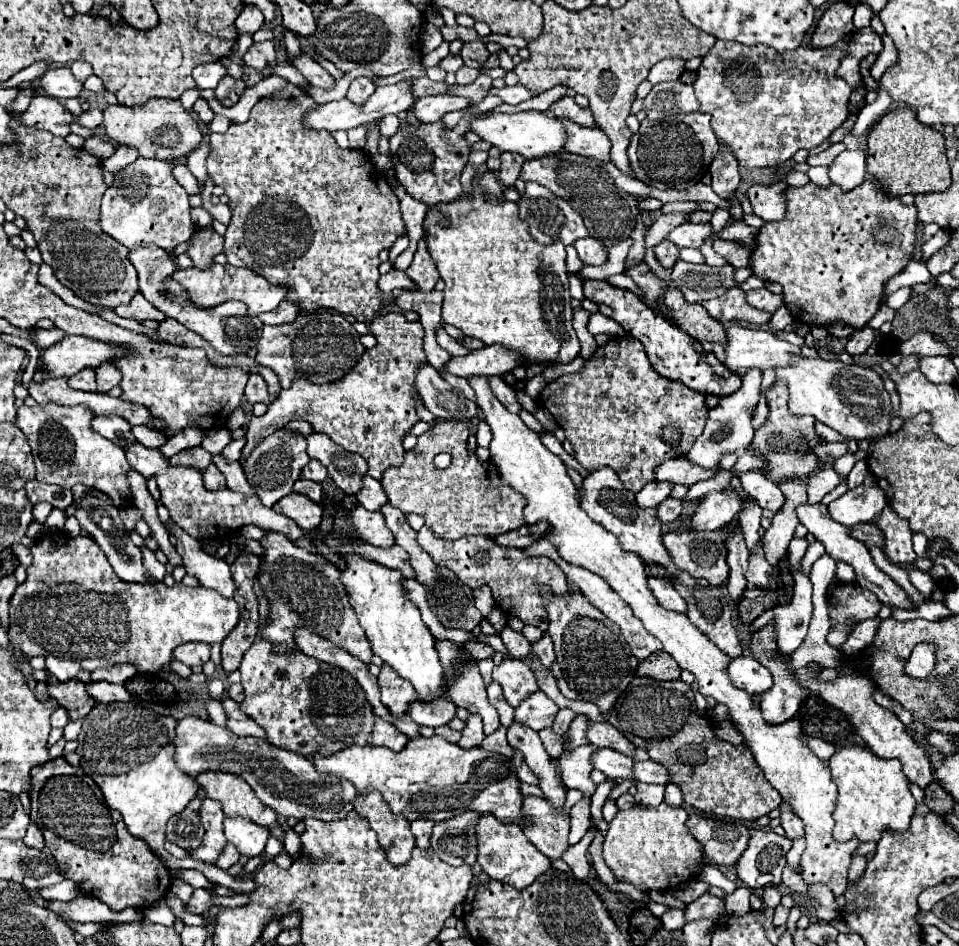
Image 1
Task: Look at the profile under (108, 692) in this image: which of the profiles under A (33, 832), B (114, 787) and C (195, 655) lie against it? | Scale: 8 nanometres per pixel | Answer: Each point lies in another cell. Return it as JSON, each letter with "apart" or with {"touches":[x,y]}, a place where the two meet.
{"A":"apart","B":{"touches":[114,701]},"C":"apart"}

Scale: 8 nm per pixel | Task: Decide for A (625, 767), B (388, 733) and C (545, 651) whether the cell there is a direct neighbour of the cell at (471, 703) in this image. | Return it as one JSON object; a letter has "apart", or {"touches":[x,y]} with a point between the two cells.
{"A":"apart","B":"apart","C":"apart"}

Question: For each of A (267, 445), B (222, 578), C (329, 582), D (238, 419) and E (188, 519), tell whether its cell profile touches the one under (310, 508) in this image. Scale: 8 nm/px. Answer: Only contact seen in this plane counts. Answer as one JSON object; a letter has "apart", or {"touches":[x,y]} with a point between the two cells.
{"A":{"touches":[283,497]},"B":"apart","C":"apart","D":"apart","E":{"touches":[293,520]}}

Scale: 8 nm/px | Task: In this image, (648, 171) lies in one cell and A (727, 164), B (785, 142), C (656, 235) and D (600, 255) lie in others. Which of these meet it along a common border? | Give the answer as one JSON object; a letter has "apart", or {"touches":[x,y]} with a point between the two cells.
{"A":{"touches":[712,161]},"B":{"touches":[711,126]},"C":"apart","D":"apart"}

